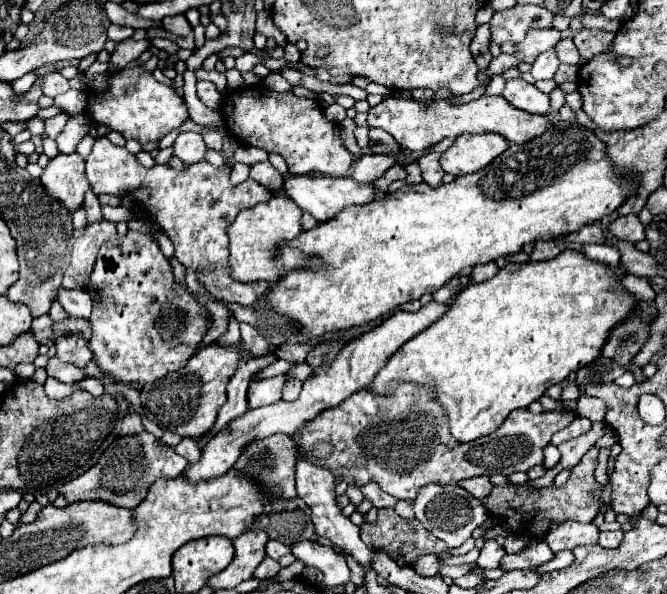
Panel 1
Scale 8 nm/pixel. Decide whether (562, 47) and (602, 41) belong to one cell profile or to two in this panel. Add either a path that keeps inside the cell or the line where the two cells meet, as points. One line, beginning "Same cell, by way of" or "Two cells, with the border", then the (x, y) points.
Two cells, with the border (573, 39), (574, 43), (576, 44), (576, 47), (578, 48), (578, 51), (580, 52), (580, 55), (582, 56), (582, 59), (585, 62)

